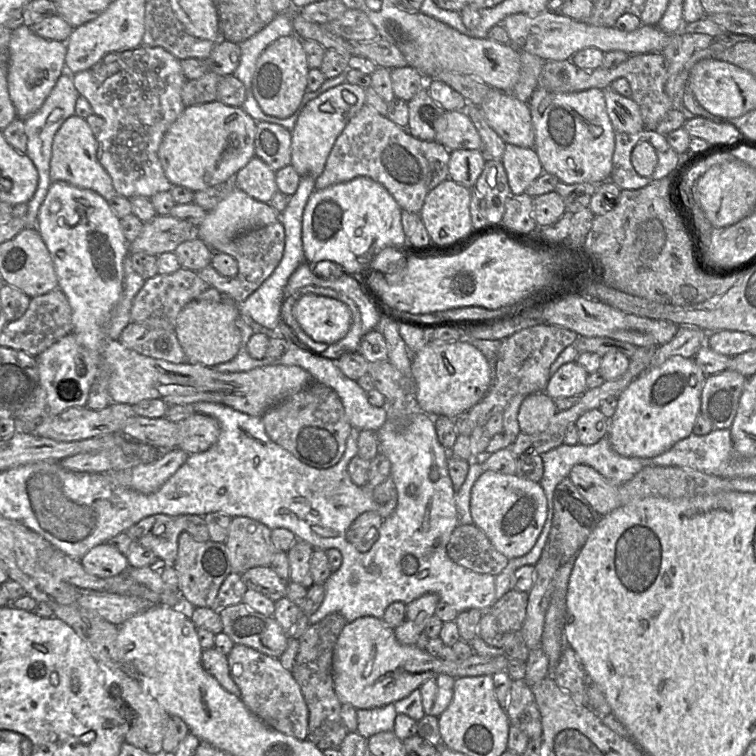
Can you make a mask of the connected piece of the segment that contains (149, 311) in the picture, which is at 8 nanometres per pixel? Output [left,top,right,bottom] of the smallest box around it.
[130,267,224,330]

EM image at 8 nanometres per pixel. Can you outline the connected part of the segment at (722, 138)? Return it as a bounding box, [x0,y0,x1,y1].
[683,117,742,143]

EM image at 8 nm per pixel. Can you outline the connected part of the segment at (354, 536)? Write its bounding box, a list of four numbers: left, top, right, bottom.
[346,511,384,552]

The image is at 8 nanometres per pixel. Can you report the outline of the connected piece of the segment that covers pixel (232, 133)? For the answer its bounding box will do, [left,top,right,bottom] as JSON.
[158,100,256,192]

